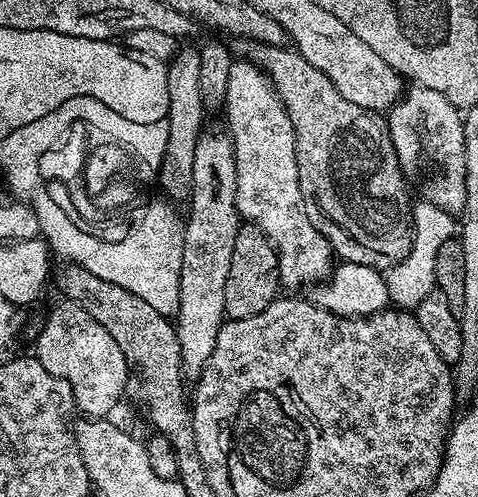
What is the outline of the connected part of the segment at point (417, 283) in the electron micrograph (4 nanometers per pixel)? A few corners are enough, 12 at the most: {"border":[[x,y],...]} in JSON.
{"border":[[428,201],[412,211],[410,253],[387,269],[389,301],[415,309],[436,287],[434,259],[455,217]]}

